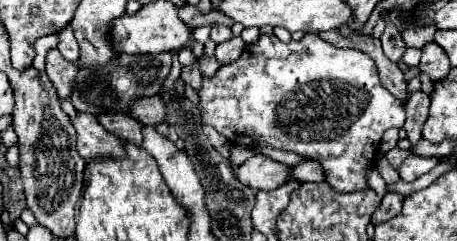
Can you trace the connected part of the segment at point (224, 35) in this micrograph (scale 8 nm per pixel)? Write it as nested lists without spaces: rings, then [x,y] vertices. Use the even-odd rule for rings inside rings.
[[[214,25],[214,27],[212,27],[212,33],[210,33],[210,39],[214,39],[216,43],[228,41],[228,39],[232,39],[232,31],[230,31],[230,27],[226,27],[226,25]]]

